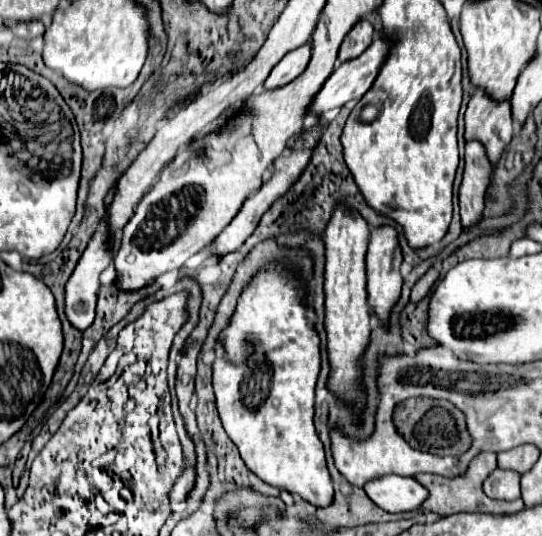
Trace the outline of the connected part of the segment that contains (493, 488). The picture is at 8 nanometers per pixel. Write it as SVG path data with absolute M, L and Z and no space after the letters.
M496 468L483 482L483 491L492 499L518 499L520 497L520 475L514 471Z

